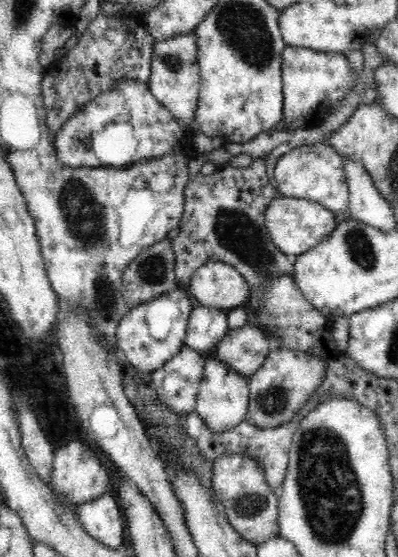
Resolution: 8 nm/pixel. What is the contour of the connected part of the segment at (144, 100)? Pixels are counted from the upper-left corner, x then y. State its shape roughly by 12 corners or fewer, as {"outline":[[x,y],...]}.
{"outline":[[121,78],[54,134],[55,156],[99,167],[95,125],[129,123],[135,163],[180,152],[185,130],[148,85]]}

